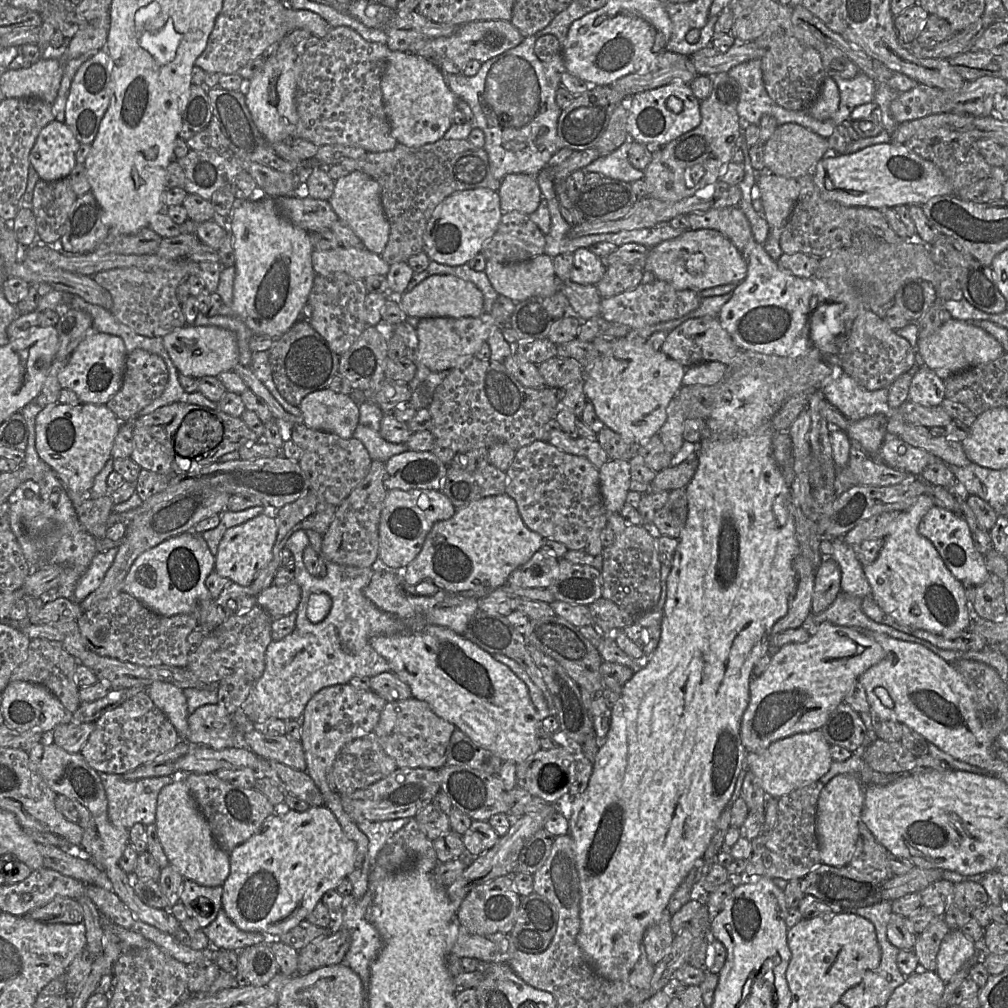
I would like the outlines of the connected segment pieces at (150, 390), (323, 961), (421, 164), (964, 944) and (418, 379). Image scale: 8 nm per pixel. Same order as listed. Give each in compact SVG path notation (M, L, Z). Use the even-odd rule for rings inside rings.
M143 349L127 355L123 380L118 392L106 403L120 421L134 421L139 412L158 398L168 383L168 369L164 360Z
M341 928L319 936L298 951L298 974L307 974L318 968L343 963L351 945L351 933Z
M442 138L420 147L407 147L398 143L392 150L366 153L358 159L327 167L327 173L334 181L353 171L367 174L380 186L381 205L390 228L388 242L380 256L388 265L407 262L411 256L423 251L426 224L434 209L446 197L476 188L498 192L501 184L490 171L484 148L473 146L467 139Z
M951 929L940 944L936 973L947 983L975 954L975 942L960 929Z
M422 364L416 365L416 375L408 382L408 386L411 391L410 401L418 410L429 407L435 388L442 383L450 370L431 371Z

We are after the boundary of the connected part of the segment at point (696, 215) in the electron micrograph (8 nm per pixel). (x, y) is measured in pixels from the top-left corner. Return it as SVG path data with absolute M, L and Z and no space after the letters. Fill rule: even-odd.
M738 207L708 210L704 212L692 212L686 215L689 229L711 229L725 236L741 253L750 241L755 241L748 219Z

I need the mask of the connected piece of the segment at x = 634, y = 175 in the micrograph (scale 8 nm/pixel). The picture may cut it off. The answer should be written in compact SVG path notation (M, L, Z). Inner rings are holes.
M628 138L619 148L608 155L600 156L582 170L585 173L599 173L602 177L632 183L644 179L644 172L634 168L629 159L628 151L632 139Z

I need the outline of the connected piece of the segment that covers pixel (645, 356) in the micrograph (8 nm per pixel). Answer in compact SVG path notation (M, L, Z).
M630 331L618 338L611 348L585 372L584 393L592 403L597 417L605 427L621 435L625 440L640 446L659 432L667 419L666 408L671 399L682 387L682 378L686 368L661 351L654 350L646 339Z

